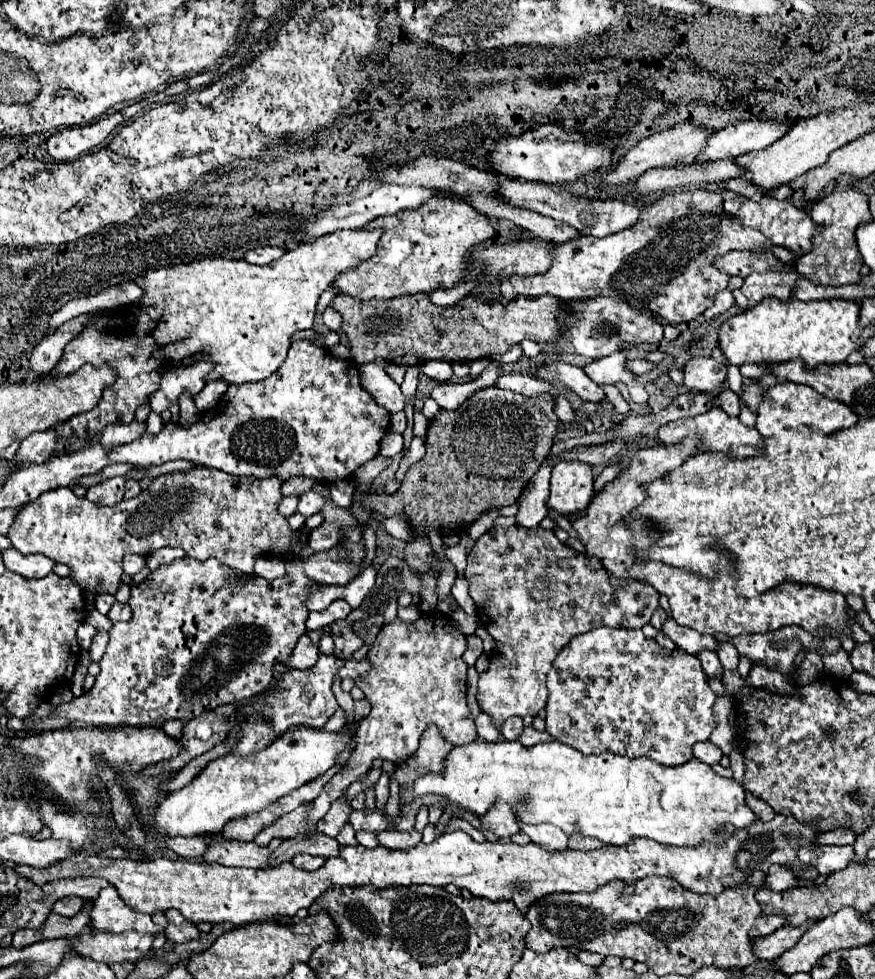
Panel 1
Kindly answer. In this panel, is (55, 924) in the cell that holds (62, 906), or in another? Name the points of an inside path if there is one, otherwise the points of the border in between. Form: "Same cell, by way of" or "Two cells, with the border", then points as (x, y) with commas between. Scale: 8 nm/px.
Two cells, with the border (52, 911), (54, 911), (56, 914), (61, 914), (65, 917), (72, 917), (80, 912), (80, 910), (84, 906), (85, 901)

